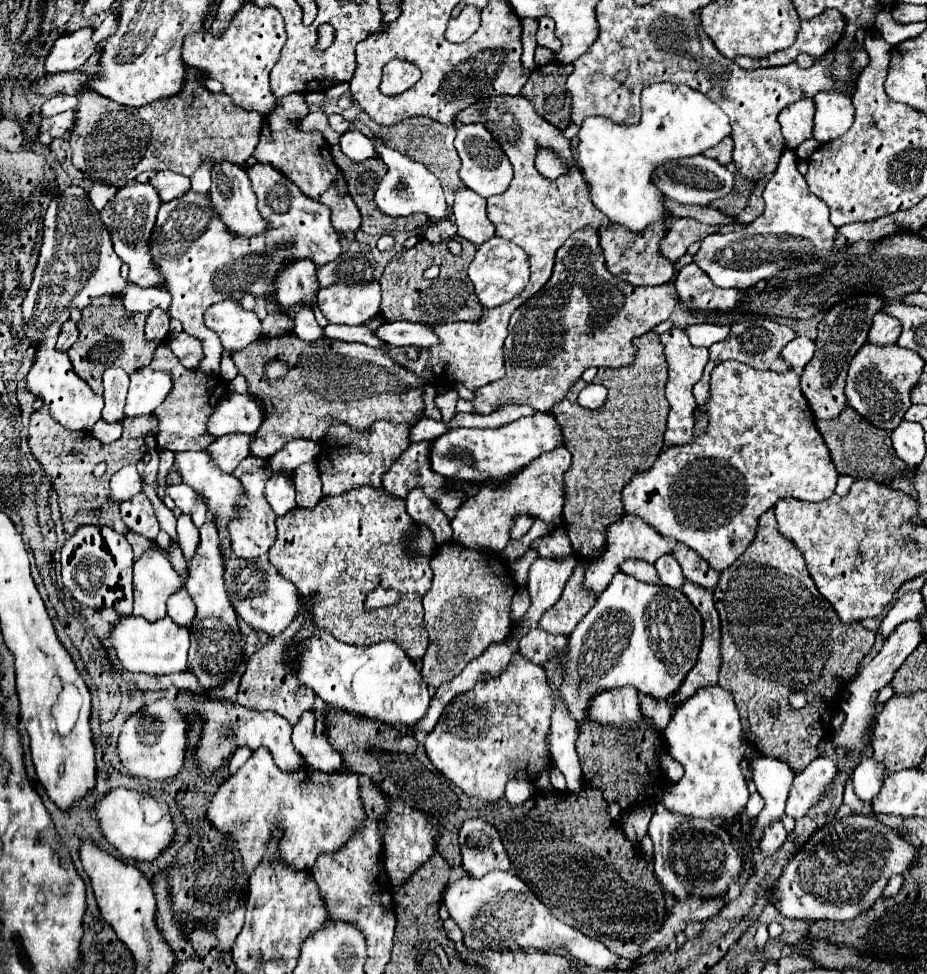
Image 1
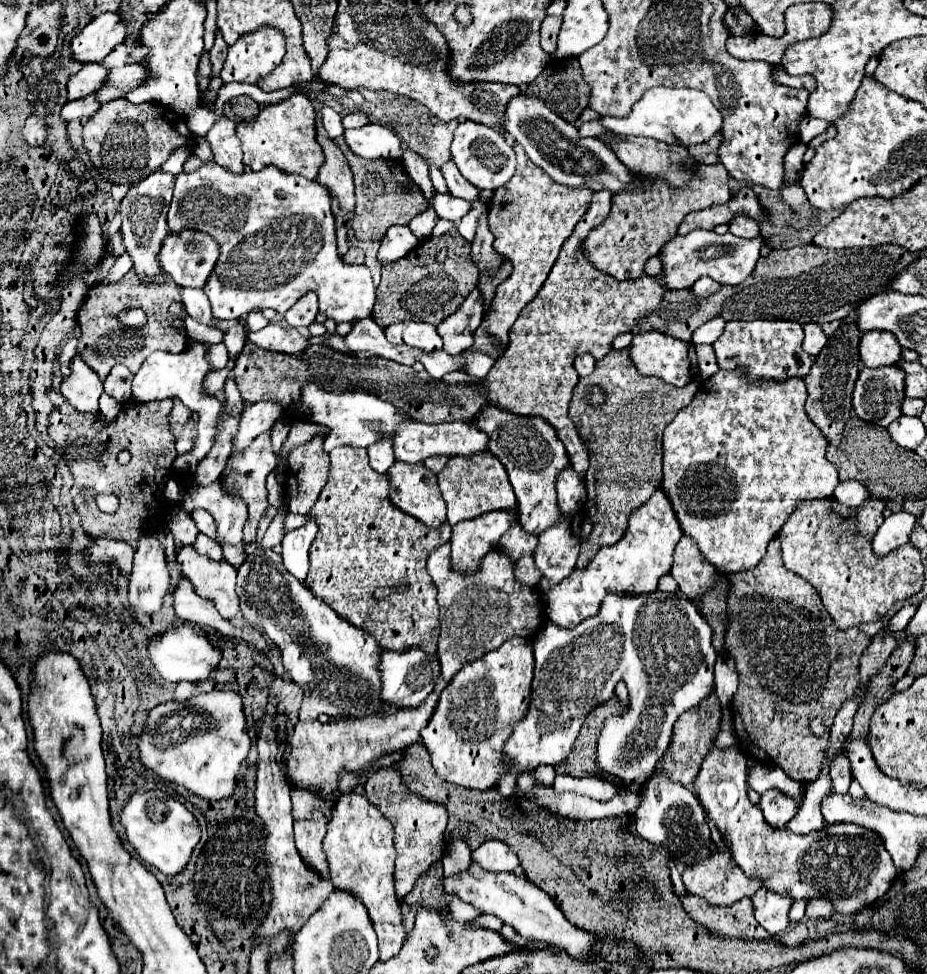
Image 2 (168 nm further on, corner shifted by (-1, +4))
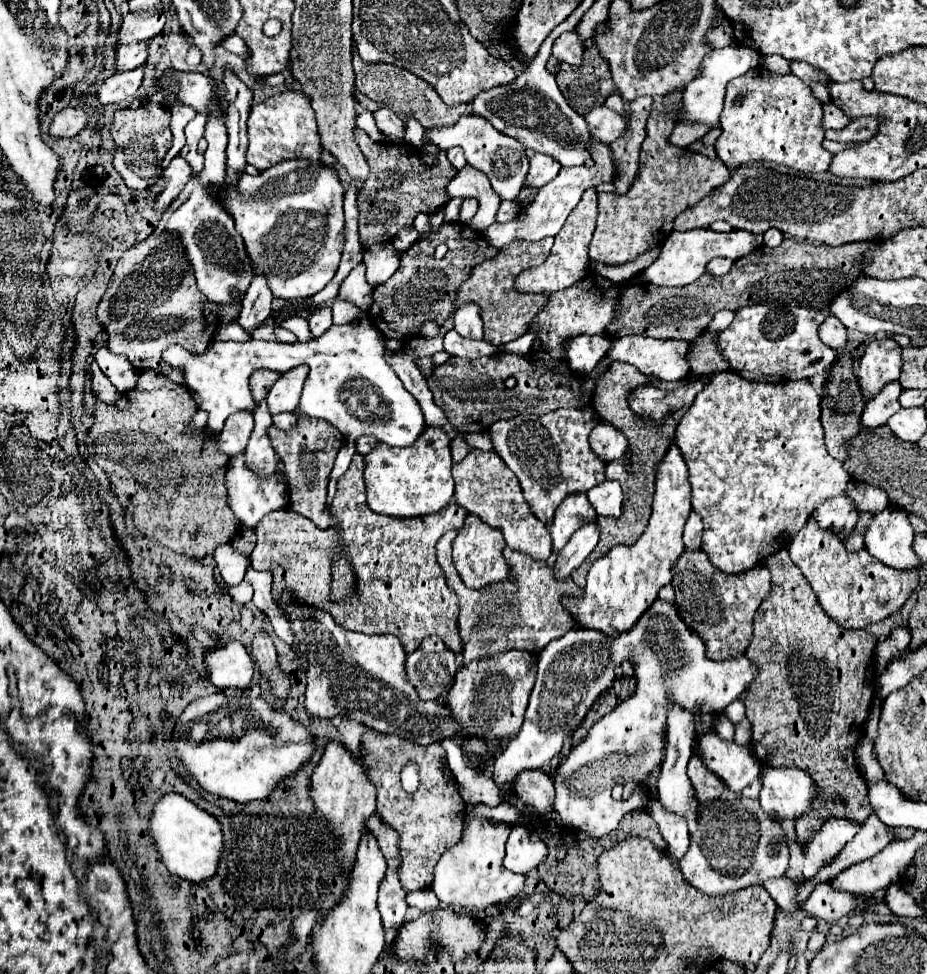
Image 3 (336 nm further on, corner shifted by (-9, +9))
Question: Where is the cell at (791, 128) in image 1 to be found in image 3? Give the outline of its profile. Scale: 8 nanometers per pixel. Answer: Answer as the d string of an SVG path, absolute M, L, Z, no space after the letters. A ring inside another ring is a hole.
M832 102L824 104L824 128L834 128L834 130L842 130L846 128L846 124L850 124L852 120L848 116L844 116L844 112L834 106Z

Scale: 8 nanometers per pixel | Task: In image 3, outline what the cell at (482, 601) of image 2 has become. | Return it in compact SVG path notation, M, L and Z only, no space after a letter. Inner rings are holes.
M446 532L438 544L436 544L436 558L438 564L444 570L448 588L456 590L460 598L460 636L464 640L462 658L464 664L494 656L498 652L506 650L526 650L526 652L538 652L546 648L550 640L558 640L564 636L570 628L580 628L580 624L570 616L570 612L562 606L562 598L582 598L582 588L578 588L570 576L564 580L558 580L554 576L554 568L548 566L544 560L534 560L532 556L526 556L524 552L514 552L506 546L504 556L510 562L512 574L516 576L516 582L500 582L492 584L484 590L472 590L466 588L452 564L452 542L456 538L456 532Z

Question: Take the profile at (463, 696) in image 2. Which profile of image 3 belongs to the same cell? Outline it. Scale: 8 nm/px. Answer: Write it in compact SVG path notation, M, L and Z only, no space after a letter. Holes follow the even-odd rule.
M506 650L498 656L486 656L462 666L456 674L454 686L446 696L448 708L460 720L460 734L476 734L486 738L492 748L502 746L510 734L522 726L530 688L534 686L534 672L530 664L532 654L522 650Z

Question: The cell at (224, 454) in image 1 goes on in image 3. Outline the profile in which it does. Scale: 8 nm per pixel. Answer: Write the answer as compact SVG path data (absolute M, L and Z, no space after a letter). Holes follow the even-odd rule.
M298 366L298 368L292 368L290 372L284 372L276 380L276 384L272 386L272 390L268 392L268 398L266 398L272 414L294 412L294 408L298 408L298 400L300 400L306 376L308 376L308 368Z

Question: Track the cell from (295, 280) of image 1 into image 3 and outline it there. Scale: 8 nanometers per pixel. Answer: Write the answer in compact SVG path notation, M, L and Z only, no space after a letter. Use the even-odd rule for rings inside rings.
M318 308L318 310L310 316L308 324L310 324L312 338L322 336L322 332L326 332L326 330L332 326L332 312L330 312L330 308Z

